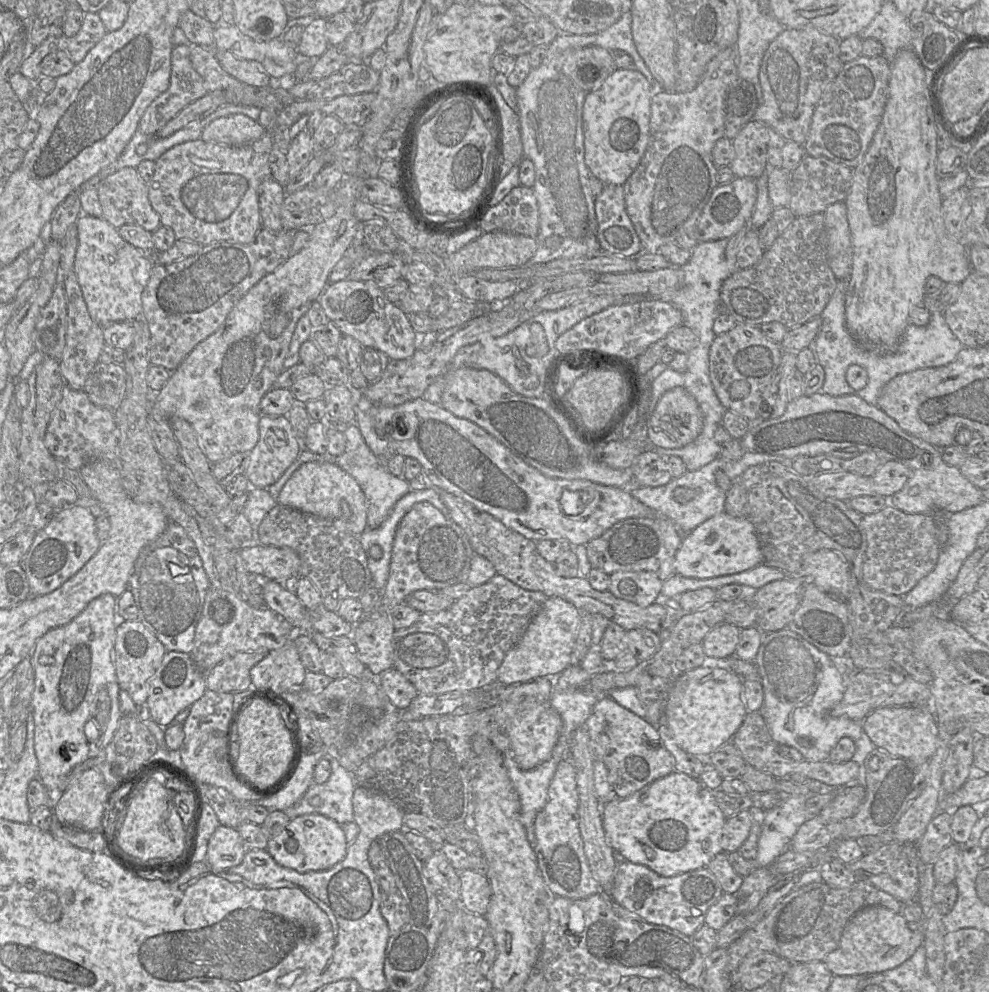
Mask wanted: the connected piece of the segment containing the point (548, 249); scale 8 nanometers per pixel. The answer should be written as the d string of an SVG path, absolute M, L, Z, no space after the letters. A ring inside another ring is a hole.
M630 10L622 13L610 27L595 34L559 33L549 44L542 63L533 68L524 82L516 88L523 155L534 164L535 181L532 189L539 210L539 232L535 238L537 249L533 257L525 263L528 269L559 258L579 258L600 249L596 237L595 197L589 188L591 174L584 159L582 110L587 93L561 71L561 55L567 49L586 46L625 51L632 57L634 68L651 84L653 93L662 90L636 49Z

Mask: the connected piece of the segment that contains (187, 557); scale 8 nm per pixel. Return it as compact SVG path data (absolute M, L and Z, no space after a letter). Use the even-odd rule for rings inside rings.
M172 521L168 522L165 531L156 540L142 550L128 585L139 611L138 620L162 643L167 652L187 654L193 650L195 629L209 588L209 580L195 544L184 529Z

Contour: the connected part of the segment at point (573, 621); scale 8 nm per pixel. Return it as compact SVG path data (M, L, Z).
M546 598L518 643L505 655L497 670L496 684L509 685L546 675L559 675L570 666L581 614L572 603L562 598Z

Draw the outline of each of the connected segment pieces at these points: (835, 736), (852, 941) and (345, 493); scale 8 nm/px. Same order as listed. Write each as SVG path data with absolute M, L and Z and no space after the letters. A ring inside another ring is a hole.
M783 628L763 633L754 662L763 689L763 704L759 712L778 745L794 747L805 760L826 761L842 737L849 737L853 741L860 737L863 731L861 722L830 714L845 691L845 677L839 672L838 661L796 632Z
M867 906L846 924L838 947L823 963L834 976L866 976L894 969L908 960L923 944L923 931L911 931L901 914L881 906Z
M314 461L302 464L285 483L278 504L305 514L333 520L342 531L360 536L367 530L366 499L357 481L333 461Z

